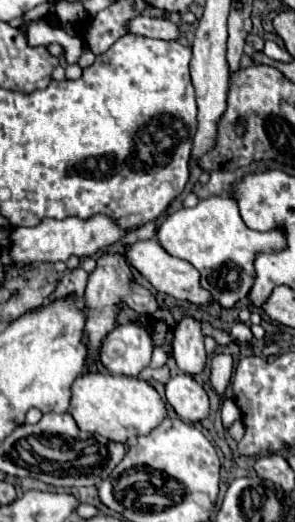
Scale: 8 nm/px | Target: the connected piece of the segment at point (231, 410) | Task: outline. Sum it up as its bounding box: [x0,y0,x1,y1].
[221,399,241,427]

